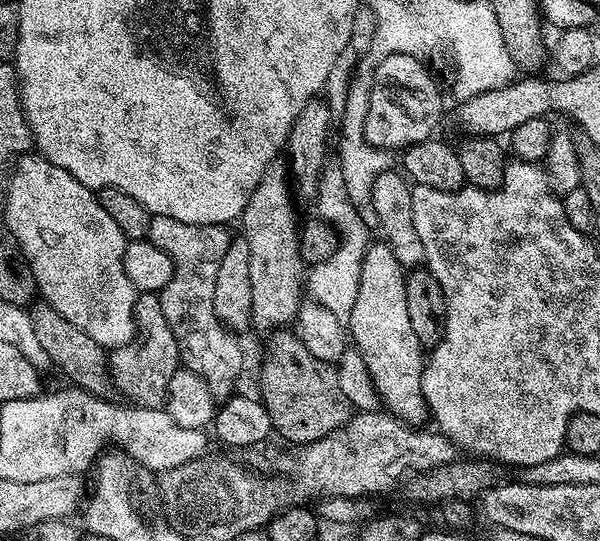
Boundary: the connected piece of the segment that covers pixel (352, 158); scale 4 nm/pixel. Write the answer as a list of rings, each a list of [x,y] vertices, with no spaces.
[[[363,61],[359,70],[351,77],[351,86],[343,97],[344,117],[337,121],[337,129],[343,134],[339,137],[339,154],[337,160],[341,167],[341,175],[345,175],[345,188],[349,190],[349,199],[361,215],[361,219],[368,227],[378,226],[379,220],[373,211],[371,202],[371,186],[375,184],[376,177],[381,173],[388,172],[389,165],[385,158],[384,150],[373,147],[365,139],[363,128],[365,127],[365,115],[369,111],[369,95],[371,94],[371,80],[375,78],[375,70],[372,62]]]

